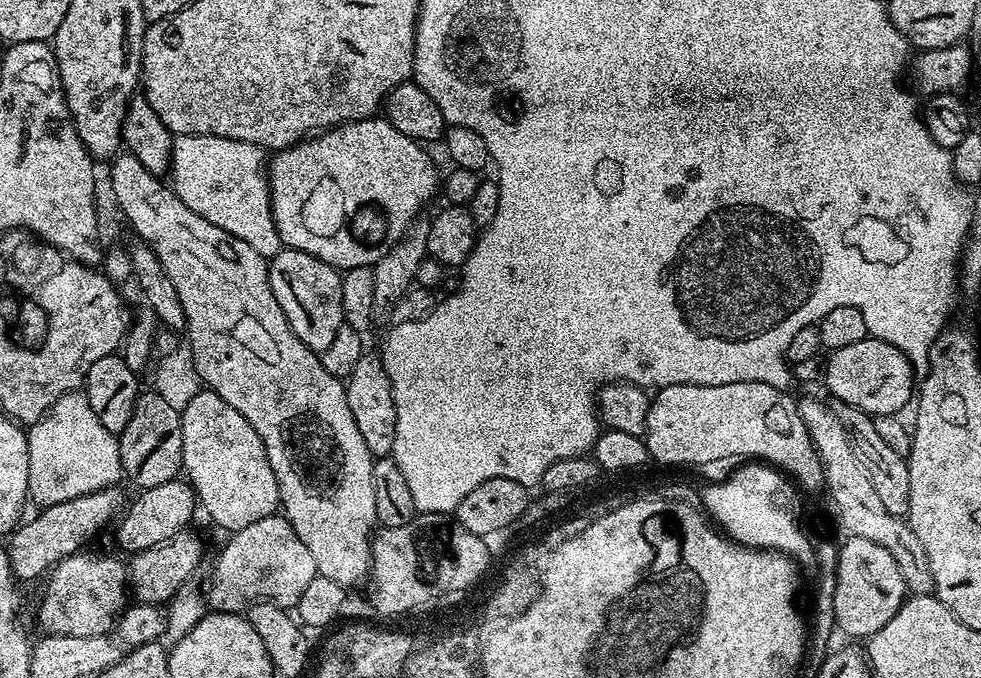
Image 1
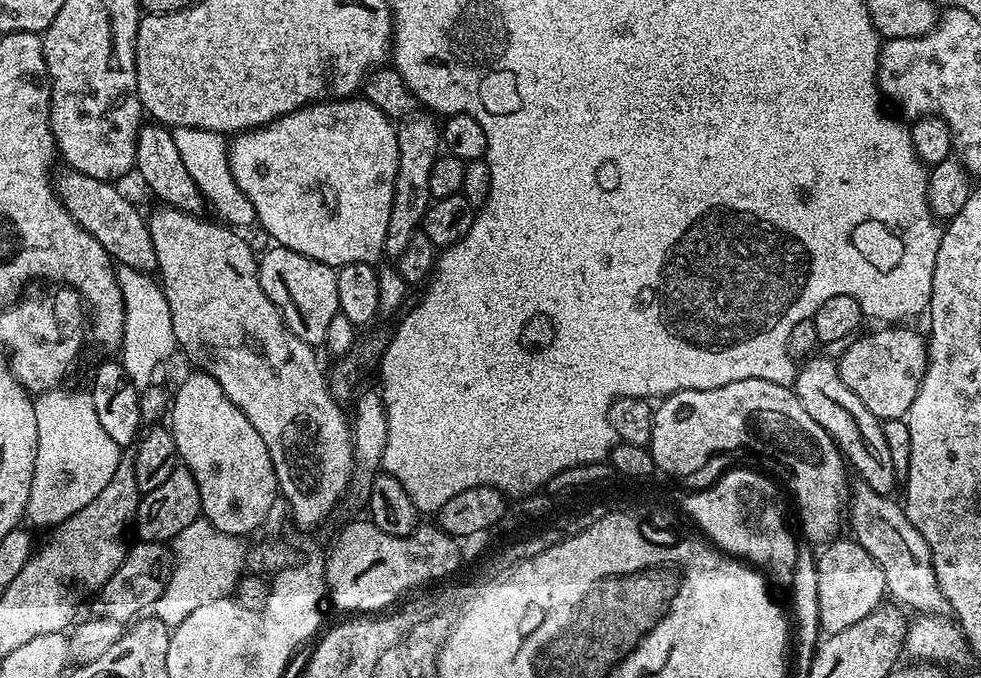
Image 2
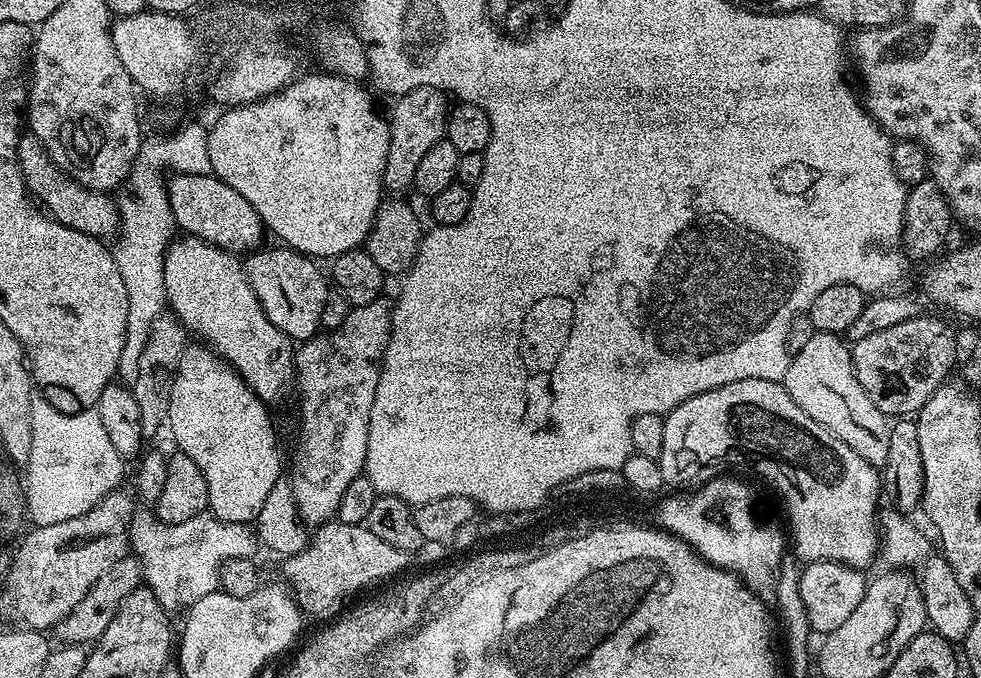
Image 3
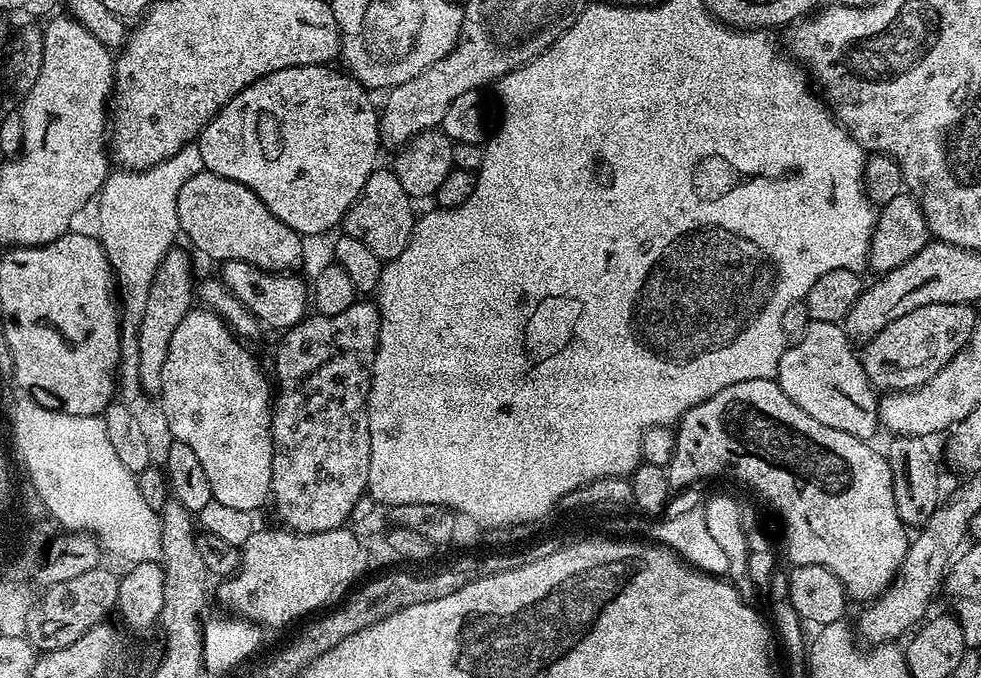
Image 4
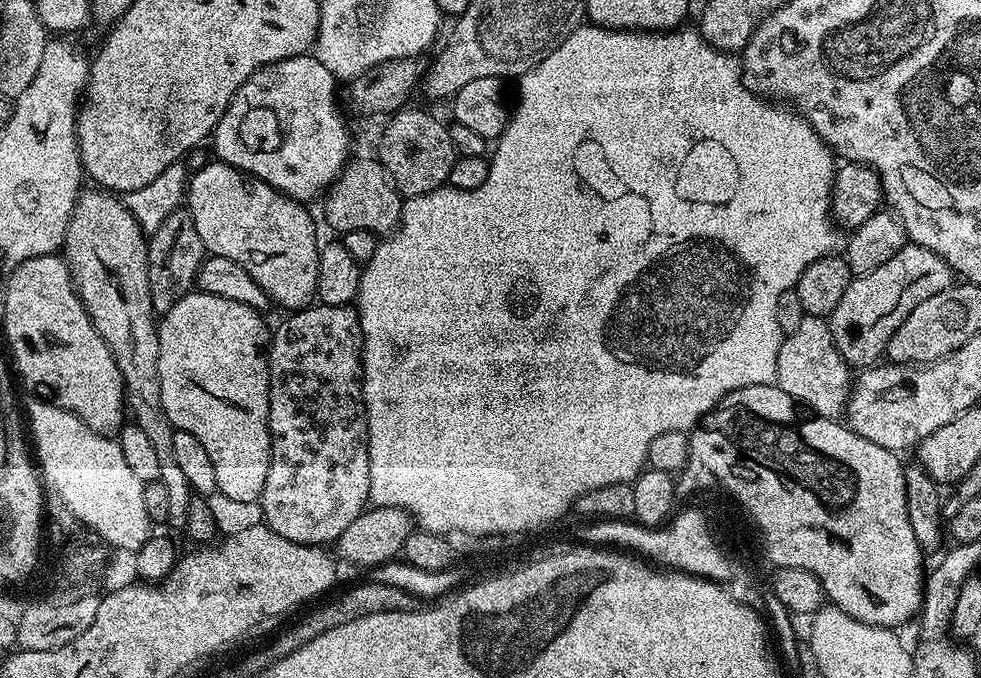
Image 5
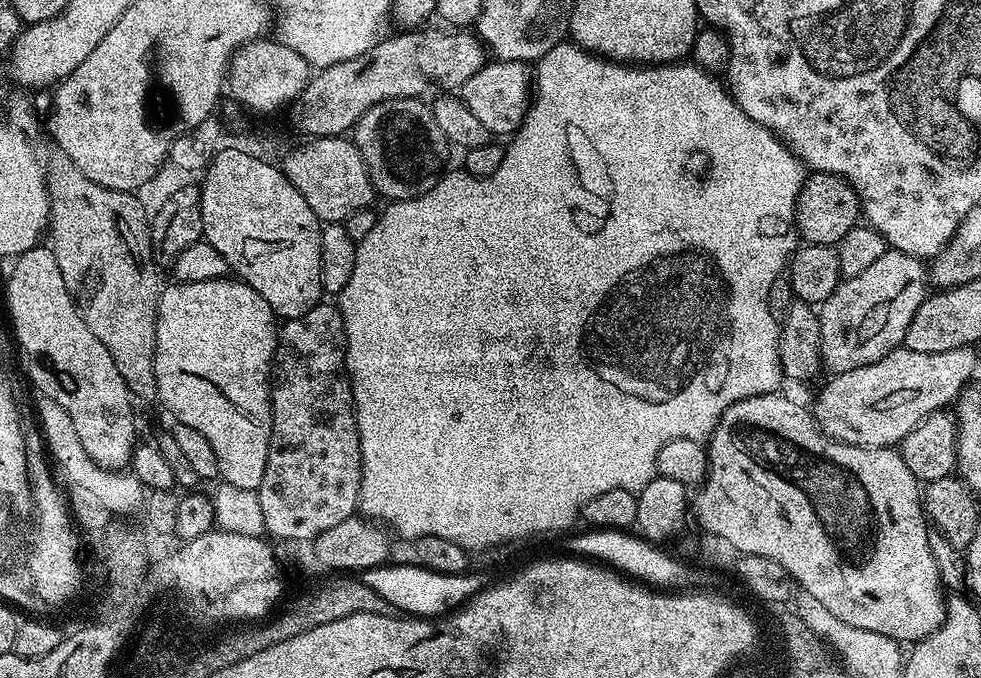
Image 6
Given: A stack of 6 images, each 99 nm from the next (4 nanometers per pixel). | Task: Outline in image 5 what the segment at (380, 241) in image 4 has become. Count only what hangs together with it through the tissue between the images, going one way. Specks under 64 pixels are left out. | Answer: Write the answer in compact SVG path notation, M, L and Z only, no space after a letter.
M349 159L341 170L340 177L332 183L323 197L324 220L337 234L350 230L391 234L400 226L400 215L404 209L400 190L392 183L384 165L372 160Z

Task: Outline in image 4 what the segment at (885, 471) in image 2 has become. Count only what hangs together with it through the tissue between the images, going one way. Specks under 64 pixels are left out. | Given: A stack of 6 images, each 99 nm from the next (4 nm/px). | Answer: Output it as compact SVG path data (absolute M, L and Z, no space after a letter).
M814 320L808 325L802 342L785 347L774 379L794 406L806 410L822 426L871 441L876 428L881 427L878 392L868 383L863 359L852 348L855 348L853 341L840 324Z

